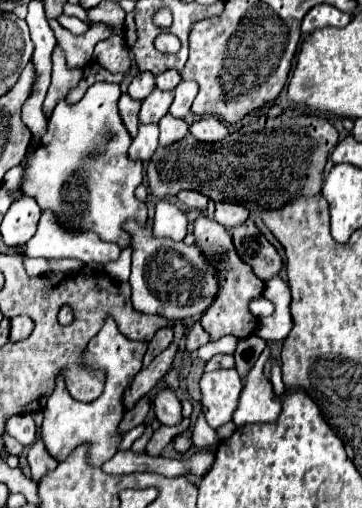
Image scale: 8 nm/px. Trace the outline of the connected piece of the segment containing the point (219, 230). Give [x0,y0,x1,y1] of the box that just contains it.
[195,214,265,342]

